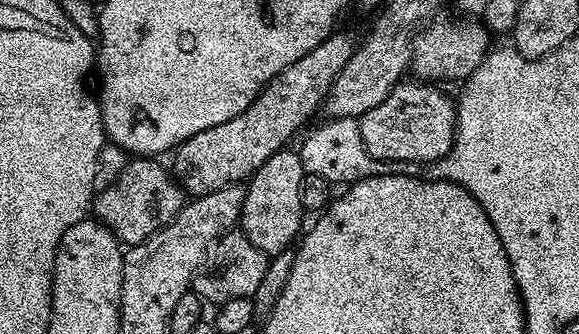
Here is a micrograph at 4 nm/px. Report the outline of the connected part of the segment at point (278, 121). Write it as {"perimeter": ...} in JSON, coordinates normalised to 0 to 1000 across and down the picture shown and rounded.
{"perimeter":[[[589,87],[579,90],[553,138],[539,147],[539,159],[525,159],[518,183],[504,183],[497,207],[484,216],[439,293],[439,308],[428,314],[421,338],[401,350],[401,362],[387,362],[387,374],[366,374],[366,386],[352,386],[352,398],[339,398],[339,410],[313,428],[297,464],[297,521],[316,575],[328,590],[373,578],[373,566],[418,548],[440,524],[463,470],[489,449],[499,431],[494,425],[553,332],[577,269],[587,207],[601,195],[613,138],[615,117],[596,105]]]}

